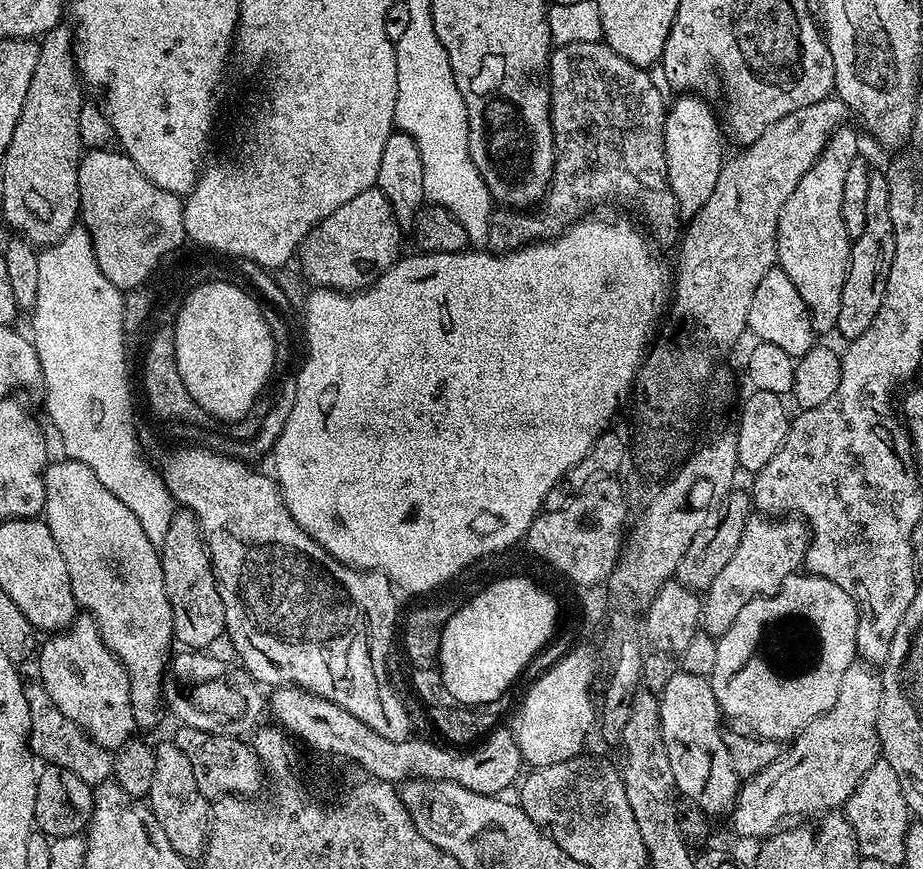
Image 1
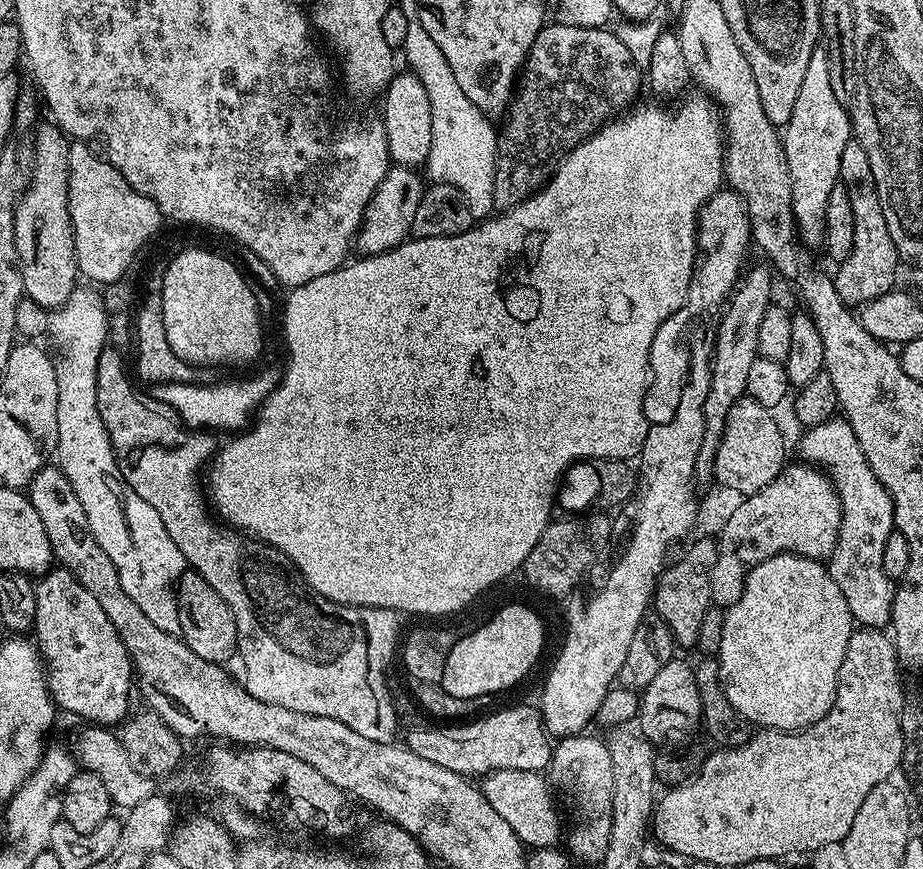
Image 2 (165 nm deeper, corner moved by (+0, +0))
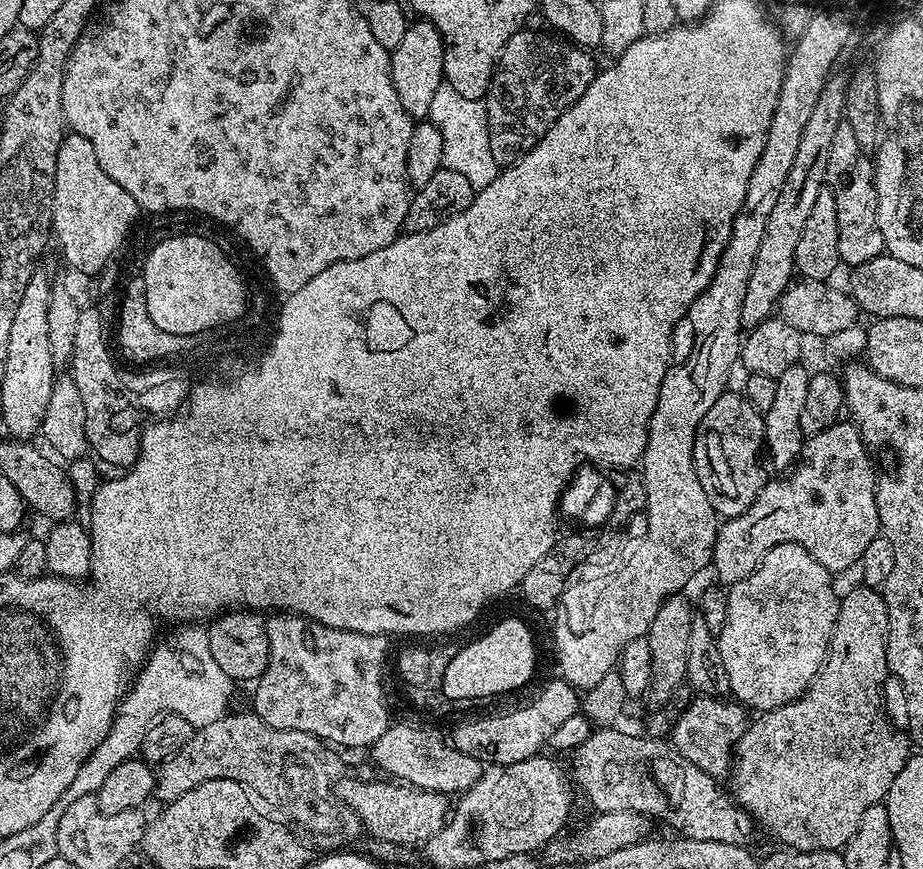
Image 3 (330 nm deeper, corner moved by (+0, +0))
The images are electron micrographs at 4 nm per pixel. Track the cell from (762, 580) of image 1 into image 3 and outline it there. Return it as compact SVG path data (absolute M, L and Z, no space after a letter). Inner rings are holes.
M837 422L822 430L822 434L807 437L800 458L791 471L776 478L780 480L769 479L748 509L737 516L727 517L717 527L710 565L711 571L716 571L717 578L721 580L717 581L724 586L742 582L742 578L749 576L762 558L766 558L766 554L779 544L802 546L802 550L818 558L818 562L822 562L822 566L833 574L844 572L847 568L855 569L866 546L870 546L870 542L881 535L876 501L878 471L872 465L871 455L873 453L860 437L860 431L851 422Z

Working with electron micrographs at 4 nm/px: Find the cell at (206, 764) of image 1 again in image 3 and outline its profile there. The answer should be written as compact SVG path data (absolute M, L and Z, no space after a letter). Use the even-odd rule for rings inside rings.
M351 774L340 777L338 795L340 801L354 814L358 814L361 829L371 839L385 840L405 846L422 846L438 830L442 830L450 816L450 800L442 792L423 792L411 784L393 782L388 778L380 780L355 780Z

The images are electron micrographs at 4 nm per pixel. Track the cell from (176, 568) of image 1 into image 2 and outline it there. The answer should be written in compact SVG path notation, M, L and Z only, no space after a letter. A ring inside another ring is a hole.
M188 570L176 585L176 597L180 623L178 635L184 644L190 646L190 650L194 650L194 654L198 654L198 658L206 662L223 665L228 662L224 660L230 659L231 656L233 659L238 652L238 630L234 614L230 606L226 606L222 594L218 594L218 590L214 590L214 586L210 586L210 582L206 582L206 578L199 576L195 570Z

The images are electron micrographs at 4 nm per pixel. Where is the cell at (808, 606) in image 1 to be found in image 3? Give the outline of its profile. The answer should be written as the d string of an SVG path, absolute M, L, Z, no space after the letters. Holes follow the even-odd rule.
M779 544L774 546L774 550L770 550L766 554L766 558L762 558L762 562L749 576L742 578L742 582L731 585L727 589L726 626L722 626L722 630L718 634L718 643L722 654L722 666L726 666L726 675L730 677L730 693L739 703L744 705L745 709L753 710L752 708L756 708L755 711L761 713L781 708L790 703L791 700L798 699L810 687L812 679L818 675L820 667L824 665L824 659L828 656L832 631L836 625L838 610L840 609L841 597L838 592L836 596L836 588L832 585L832 580L834 580L833 573L828 572L826 566L822 566L822 562L818 562L818 558L814 558L809 552L802 550L802 546Z

